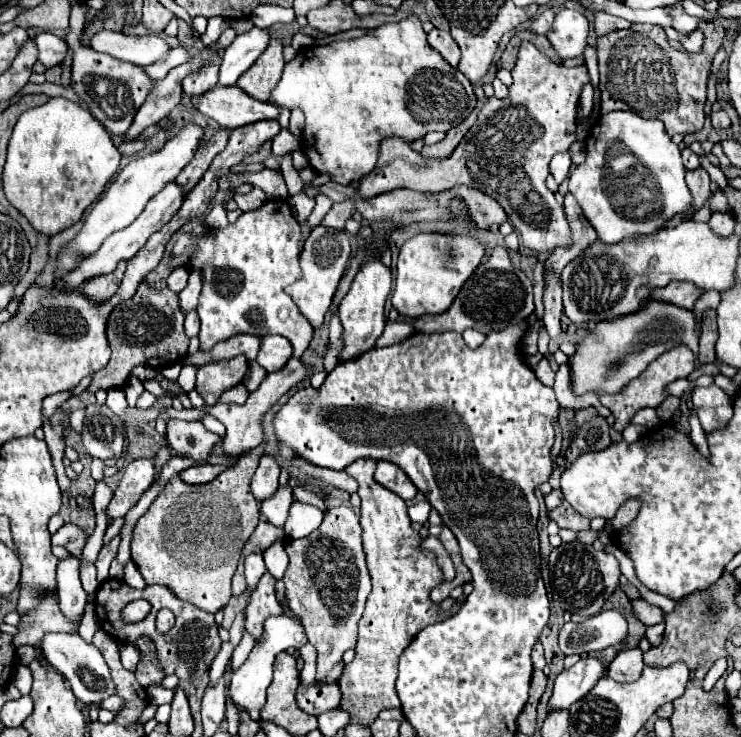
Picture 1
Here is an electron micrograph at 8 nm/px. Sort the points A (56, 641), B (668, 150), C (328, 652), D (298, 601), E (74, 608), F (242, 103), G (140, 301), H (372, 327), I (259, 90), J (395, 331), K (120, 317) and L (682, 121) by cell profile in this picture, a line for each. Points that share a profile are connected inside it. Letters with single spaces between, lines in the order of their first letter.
A
B
C D
E
F
G K
H
I
J
L

